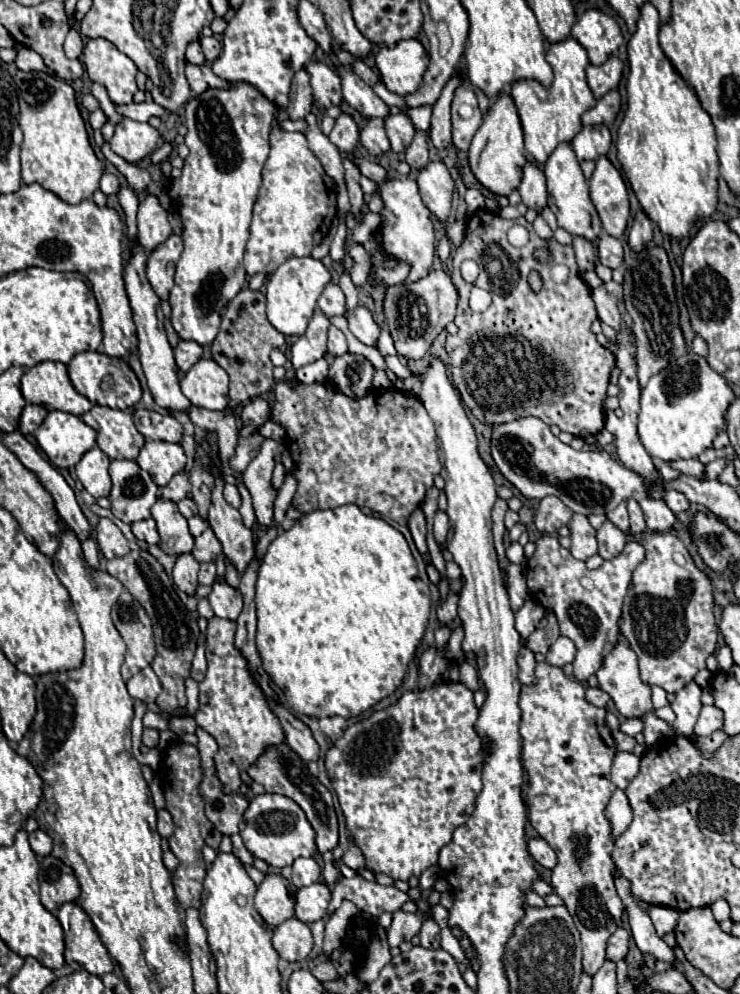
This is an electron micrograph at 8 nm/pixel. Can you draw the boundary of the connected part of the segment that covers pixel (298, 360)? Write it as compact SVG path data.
M314 312L308 330L292 344L292 364L294 368L300 368L304 364L310 364L326 354L326 330L330 326L330 320L324 316L324 312Z

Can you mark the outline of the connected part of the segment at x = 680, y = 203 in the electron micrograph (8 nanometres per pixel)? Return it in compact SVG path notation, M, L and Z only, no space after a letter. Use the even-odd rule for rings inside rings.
M644 2L640 8L640 16L636 22L636 30L628 42L628 106L618 128L618 160L622 164L624 174L630 180L630 186L642 204L644 212L654 220L664 234L674 238L688 236L692 222L708 218L714 214L718 204L718 156L716 156L716 134L714 124L708 112L702 108L694 88L682 78L682 74L674 68L670 58L662 52L658 44L658 26L660 16L658 10Z

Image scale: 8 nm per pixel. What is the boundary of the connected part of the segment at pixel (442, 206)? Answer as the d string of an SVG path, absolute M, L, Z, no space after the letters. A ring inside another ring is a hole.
M430 162L420 174L418 174L418 188L422 202L426 208L438 218L446 220L450 214L450 202L454 192L452 176L444 162Z

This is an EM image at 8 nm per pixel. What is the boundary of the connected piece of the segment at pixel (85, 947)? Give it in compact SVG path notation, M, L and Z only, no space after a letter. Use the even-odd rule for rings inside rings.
M76 902L64 904L58 910L58 920L64 931L64 958L68 966L82 968L94 976L112 972L114 966L106 946L100 942L88 914Z

